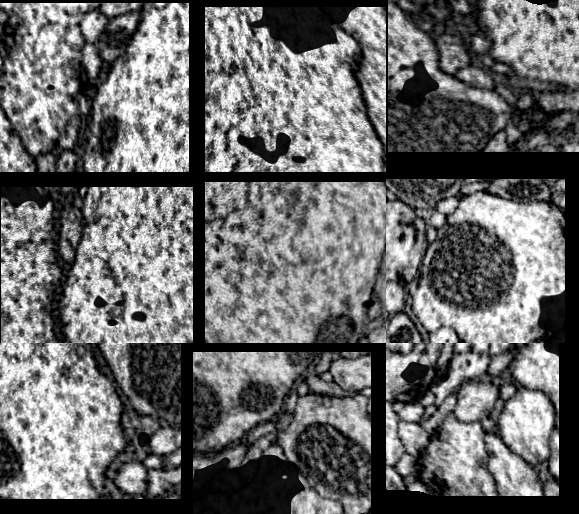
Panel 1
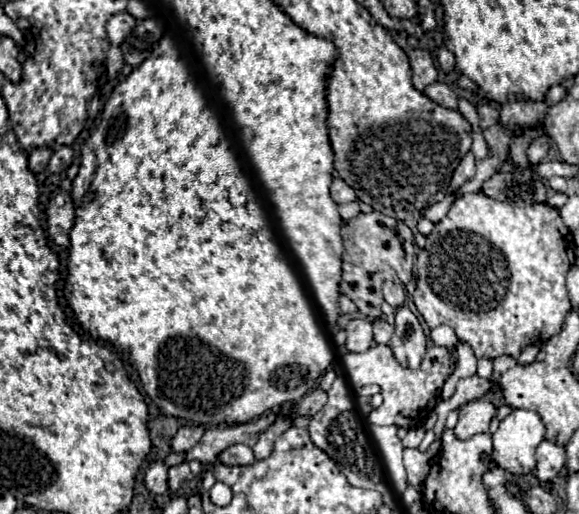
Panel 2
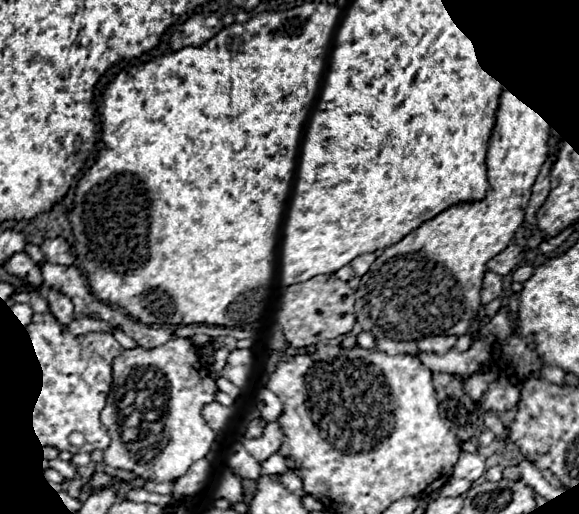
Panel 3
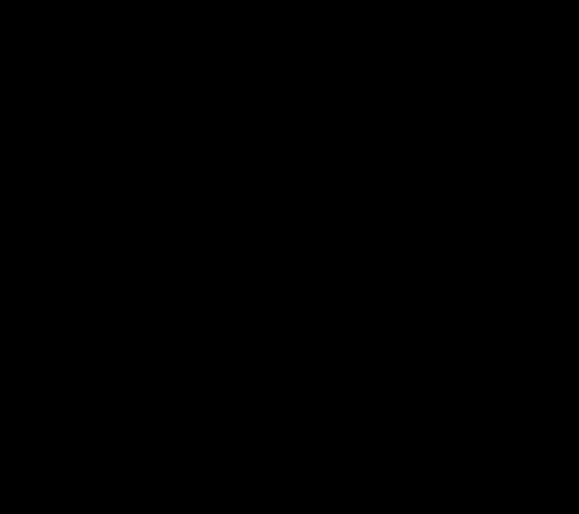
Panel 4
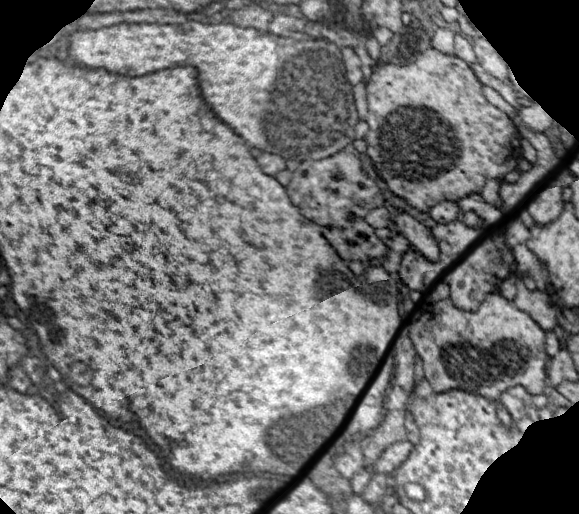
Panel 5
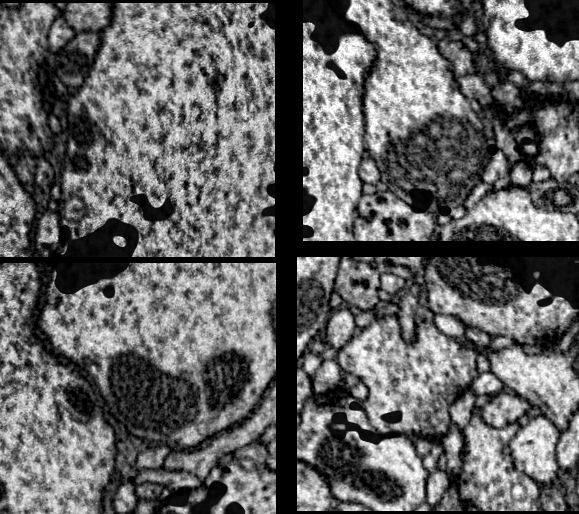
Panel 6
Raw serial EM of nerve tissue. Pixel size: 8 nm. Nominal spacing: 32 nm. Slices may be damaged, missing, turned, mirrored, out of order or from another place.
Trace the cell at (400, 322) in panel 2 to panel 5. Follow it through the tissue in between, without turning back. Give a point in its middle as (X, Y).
(419, 235)

